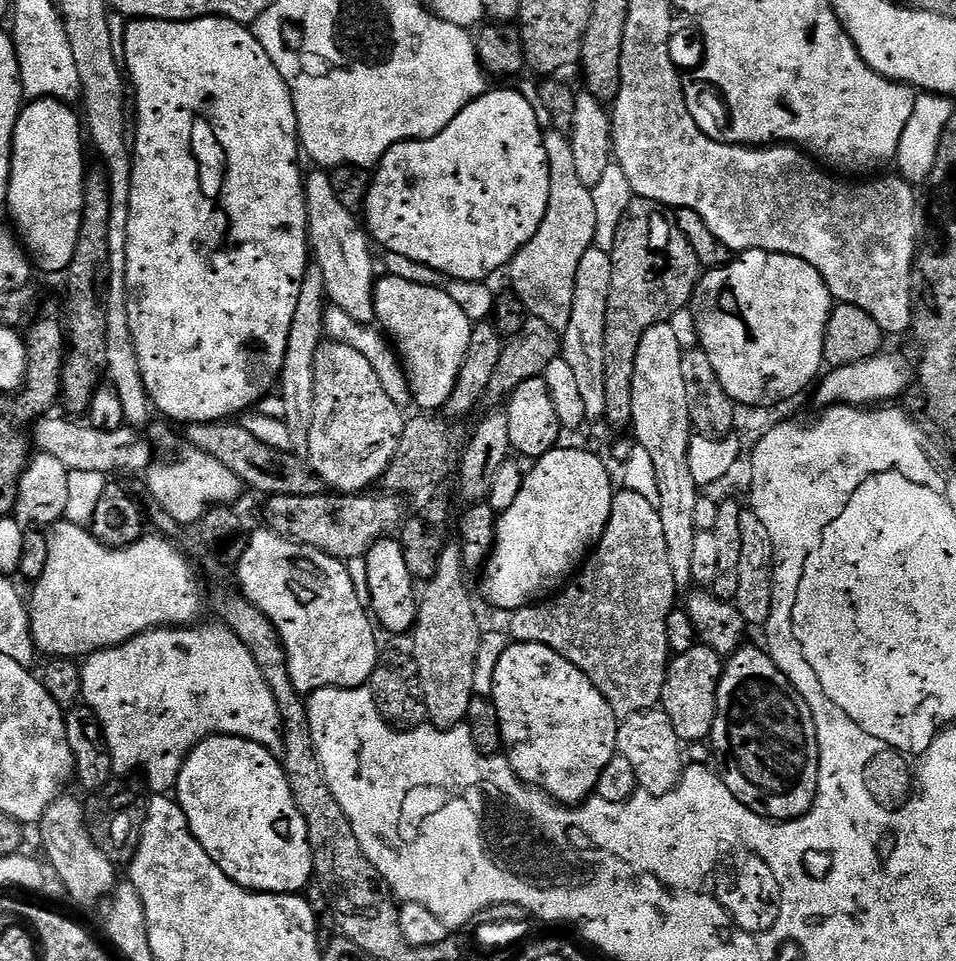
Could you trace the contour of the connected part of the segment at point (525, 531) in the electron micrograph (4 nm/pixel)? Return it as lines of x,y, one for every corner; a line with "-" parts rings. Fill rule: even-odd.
564,447
553,448
535,461
532,469
527,469
522,490
518,490
518,498
514,498
514,504
508,510
499,513
496,542
487,557
488,569
484,572
482,592
483,599
496,608
514,613
559,589
581,567
586,553
599,542
600,535
606,530
614,495
612,476
607,466
595,452
583,447

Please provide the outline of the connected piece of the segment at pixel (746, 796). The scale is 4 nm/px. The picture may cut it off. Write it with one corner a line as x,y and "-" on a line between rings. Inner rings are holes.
741,646
727,657
724,672
720,675
716,717
710,737
710,745
720,763
718,775
720,781
758,815
781,822
796,820
810,811
818,790
820,755
814,718
802,694
798,694
796,687
788,681
786,674
782,674
767,651
763,647
748,647

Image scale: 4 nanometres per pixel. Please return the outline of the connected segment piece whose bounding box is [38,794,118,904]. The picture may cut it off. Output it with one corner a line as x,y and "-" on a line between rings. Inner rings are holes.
67,794
57,796
41,817
38,831
44,843
43,855
62,878
65,893
69,897
72,895
80,904
92,904
95,900
103,901
115,889
118,883
117,865
96,847
93,833
88,833
88,824
84,821
84,808
74,797

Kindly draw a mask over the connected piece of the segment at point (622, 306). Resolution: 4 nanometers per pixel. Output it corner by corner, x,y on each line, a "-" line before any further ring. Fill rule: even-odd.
639,198
630,202
622,217
610,255
612,277
602,350
602,378
606,382
604,420
616,428
627,429
632,423
632,379
638,342
642,342
642,334
650,326
671,321
675,312
689,307
692,293
700,283
702,265
665,205

